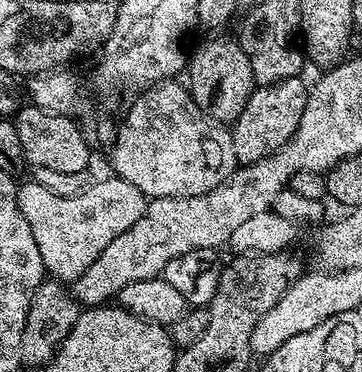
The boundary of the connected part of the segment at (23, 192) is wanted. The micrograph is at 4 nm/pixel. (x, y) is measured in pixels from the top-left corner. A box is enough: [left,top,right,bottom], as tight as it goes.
[16,175,146,283]

